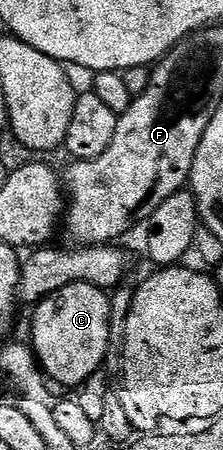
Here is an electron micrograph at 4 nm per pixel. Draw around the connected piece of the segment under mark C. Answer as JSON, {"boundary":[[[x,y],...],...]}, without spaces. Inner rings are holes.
{"boundary":[[[74,281],[71,285],[60,287],[54,293],[47,293],[33,306],[34,322],[30,325],[30,337],[34,354],[43,373],[55,386],[85,386],[94,372],[101,370],[108,351],[110,331],[110,298],[107,290],[87,281]]]}

